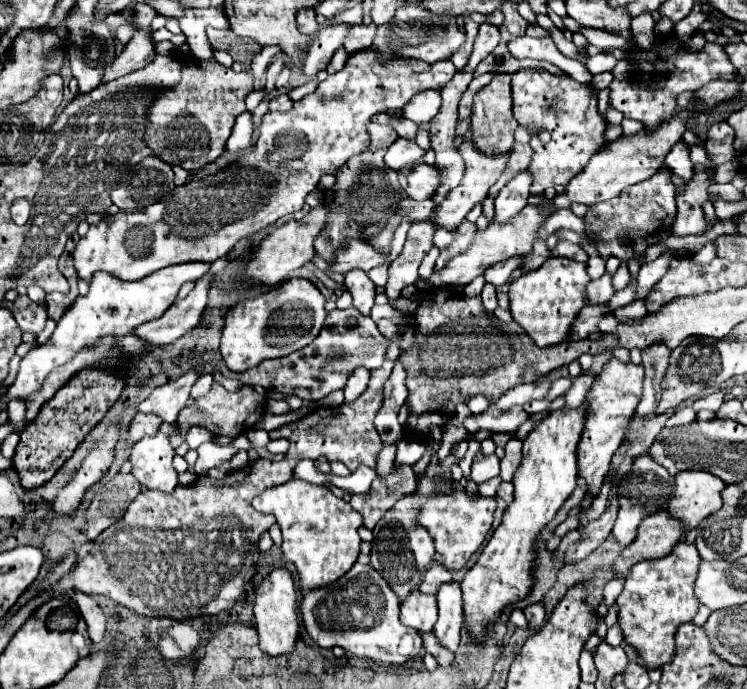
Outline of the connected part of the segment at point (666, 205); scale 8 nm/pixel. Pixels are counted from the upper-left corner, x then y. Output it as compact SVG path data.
M662 167L660 173L632 185L621 197L614 197L598 205L590 205L588 213L584 215L586 235L594 239L630 239L630 237L648 237L662 227L668 229L676 215L674 195L676 191L670 181L670 171Z

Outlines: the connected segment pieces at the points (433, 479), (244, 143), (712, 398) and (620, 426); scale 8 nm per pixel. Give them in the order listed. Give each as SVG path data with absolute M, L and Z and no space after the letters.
M432 459L428 463L426 473L418 477L416 491L402 497L390 511L386 511L386 515L374 527L372 567L388 581L388 585L394 589L394 593L400 599L404 599L414 589L418 589L424 577L424 571L430 569L430 565L434 563L434 541L428 535L428 531L416 523L416 517L420 515L420 509L428 501L428 497L434 497L440 493L452 493L452 483L446 477L444 469L440 467L440 461Z
M242 113L238 119L236 119L236 125L232 129L232 135L228 139L228 145L226 145L226 151L228 153L244 153L250 149L252 145L252 113Z
M718 391L716 393L710 394L704 398L694 401L692 407L697 412L704 408L717 412L727 398L728 394L722 391Z
M612 357L602 373L594 379L592 389L586 397L590 403L590 415L586 419L586 427L578 445L578 471L580 477L586 479L588 485L588 495L598 495L604 475L608 473L608 463L614 455L614 451L620 447L624 439L624 429L628 427L640 397L644 389L644 365L634 365L634 363L622 363L616 357Z

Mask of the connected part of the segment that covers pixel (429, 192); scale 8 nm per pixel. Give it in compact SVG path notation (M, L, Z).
M418 163L414 165L412 173L408 175L408 187L406 195L410 195L414 201L424 201L434 195L434 191L440 185L440 171L436 165Z

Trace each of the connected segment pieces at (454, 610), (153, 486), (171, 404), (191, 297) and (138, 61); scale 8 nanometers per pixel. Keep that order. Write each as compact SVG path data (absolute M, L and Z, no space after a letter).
M444 583L438 591L438 621L434 625L434 635L442 647L456 651L460 645L460 625L462 625L462 593L460 583Z
M164 433L140 439L130 451L132 475L138 479L142 489L172 493L176 487L176 471L172 467L174 449Z
M190 369L188 373L184 373L182 377L178 377L172 383L160 385L156 387L140 405L138 411L140 413L152 413L158 415L164 423L174 423L178 413L186 407L188 397L190 397L190 389L194 385L194 381L202 375L200 369Z
M210 273L198 279L196 287L188 293L188 297L176 301L160 319L136 327L136 337L152 345L166 345L192 331L200 323L200 315L206 307L206 293L212 279L214 277Z
M138 29L134 33L134 37L126 43L122 55L116 57L114 63L106 69L102 79L112 81L112 79L118 79L136 69L142 69L148 63L152 63L154 57L156 57L156 43L152 41L152 31Z

